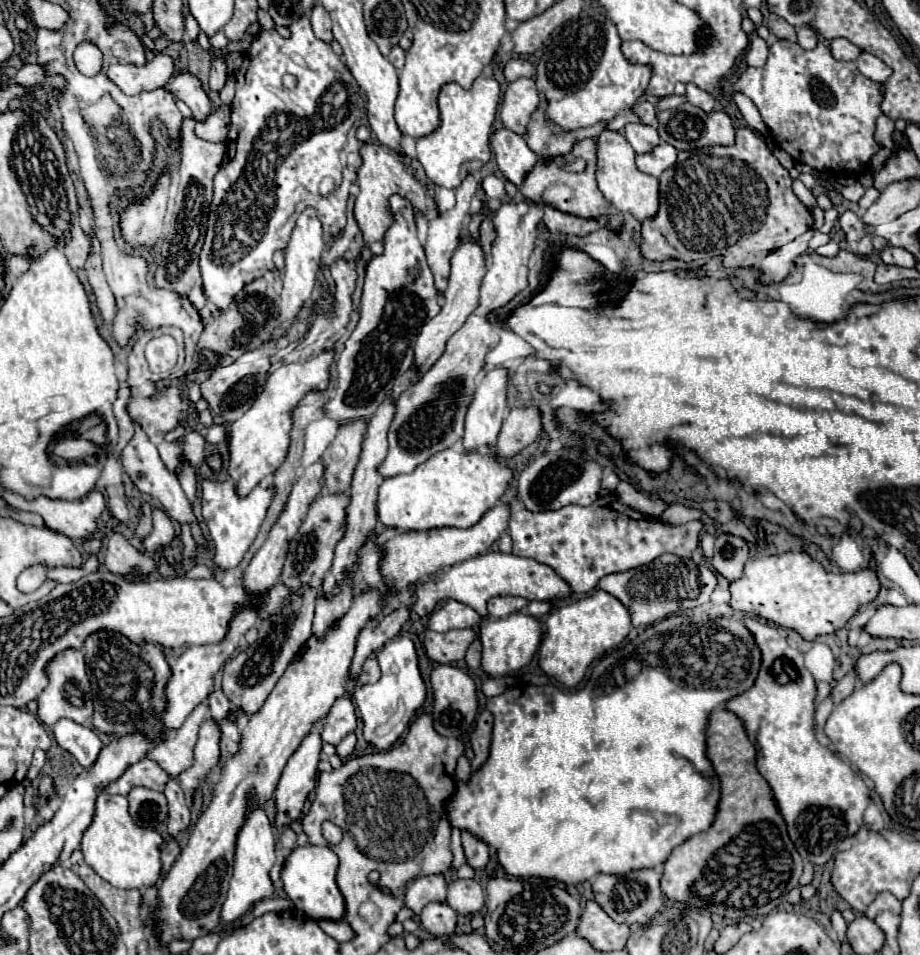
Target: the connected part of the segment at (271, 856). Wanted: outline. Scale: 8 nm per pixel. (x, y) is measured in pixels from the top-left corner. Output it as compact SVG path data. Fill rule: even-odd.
M251 808L247 814L247 822L243 824L243 830L239 832L237 838L237 850L235 850L235 866L233 866L233 876L229 884L229 894L221 910L221 918L225 922L235 922L243 918L255 902L261 902L265 898L271 898L273 894L273 882L269 878L271 866L277 862L275 858L275 834L269 824L267 814L261 808Z

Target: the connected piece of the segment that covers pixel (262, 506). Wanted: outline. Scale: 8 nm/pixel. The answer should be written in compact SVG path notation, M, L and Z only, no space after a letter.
M205 480L203 482L203 518L207 522L207 528L211 532L211 538L215 542L215 564L223 570L239 566L243 554L253 544L259 526L265 518L267 508L271 506L271 500L275 496L275 488L263 488L255 486L247 496L239 496L233 480Z

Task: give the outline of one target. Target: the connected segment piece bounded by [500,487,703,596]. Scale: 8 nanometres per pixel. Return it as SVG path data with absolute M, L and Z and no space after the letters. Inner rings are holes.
M509 487L500 500L507 502L511 510L509 534L513 538L513 554L527 556L527 558L533 558L541 564L551 566L557 572L557 576L561 576L571 586L571 590L575 594L581 594L581 596L589 594L603 576L649 564L665 552L679 554L681 558L691 558L693 550L699 546L699 532L703 528L701 520L693 520L693 522L677 524L677 526L665 524L659 518L647 516L639 510L633 510L631 506L625 506L615 494L599 496L591 506L569 504L569 506L563 506L561 510L547 510L547 512L522 510L526 507L518 500L515 487Z

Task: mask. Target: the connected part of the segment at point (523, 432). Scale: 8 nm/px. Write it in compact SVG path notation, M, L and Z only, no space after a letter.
M537 406L511 408L505 416L495 450L499 456L511 458L519 454L525 446L529 446L539 434L541 434L541 412Z

